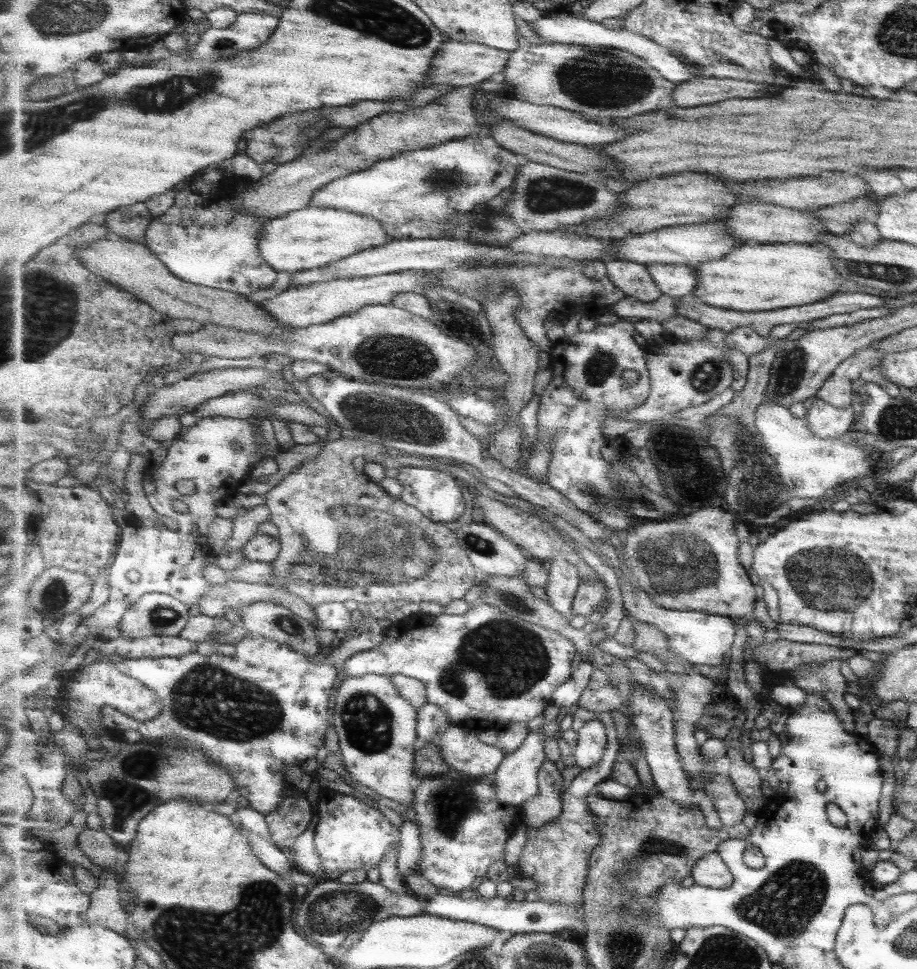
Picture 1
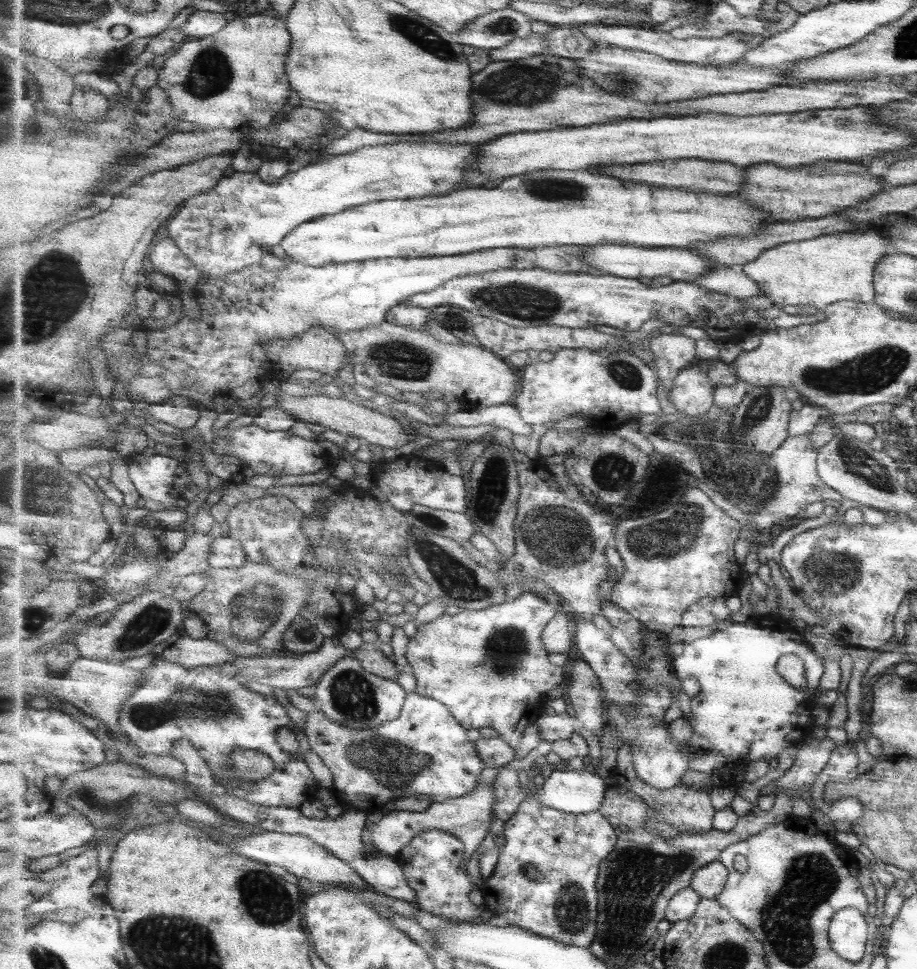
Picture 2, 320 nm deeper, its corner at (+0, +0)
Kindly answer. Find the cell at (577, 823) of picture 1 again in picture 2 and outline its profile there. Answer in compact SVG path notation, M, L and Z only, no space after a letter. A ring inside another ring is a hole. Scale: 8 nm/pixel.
M529 796L505 824L506 843L502 848L496 871L482 882L484 909L493 916L503 916L509 925L553 937L563 944L590 948L598 934L598 876L600 864L615 850L618 830L602 814L595 811L585 815L561 812L548 807L535 796Z

